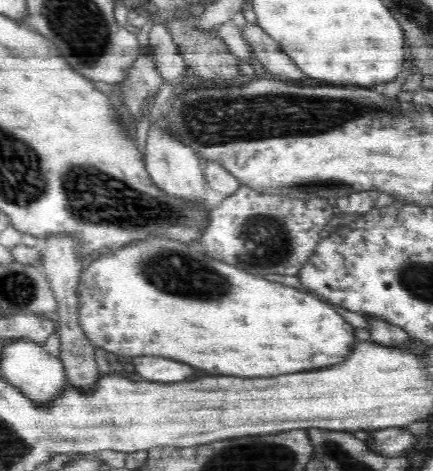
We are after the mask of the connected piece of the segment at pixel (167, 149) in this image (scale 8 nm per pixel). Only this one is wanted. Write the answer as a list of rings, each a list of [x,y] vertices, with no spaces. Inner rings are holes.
[[[152,125],[148,130],[146,140],[145,168],[148,169],[152,183],[167,191],[176,198],[204,199],[207,201],[205,178],[203,177],[203,162],[188,145],[179,142],[171,136],[163,126]]]

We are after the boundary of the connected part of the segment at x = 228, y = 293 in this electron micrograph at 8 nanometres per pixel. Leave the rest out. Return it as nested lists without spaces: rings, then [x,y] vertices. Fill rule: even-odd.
[[[152,238],[152,242],[133,244],[128,248],[116,250],[112,253],[95,256],[89,266],[84,269],[79,280],[78,298],[80,308],[79,321],[84,335],[90,340],[94,348],[103,348],[106,352],[120,356],[124,360],[126,356],[166,356],[174,358],[180,362],[188,362],[190,366],[202,368],[212,374],[232,374],[232,376],[242,376],[242,378],[258,378],[258,376],[278,376],[278,374],[292,374],[292,372],[302,372],[302,370],[316,370],[316,368],[328,368],[336,366],[346,361],[358,345],[358,340],[354,338],[354,328],[340,316],[331,305],[324,304],[312,293],[302,292],[294,287],[283,285],[282,283],[268,282],[261,275],[253,275],[235,266],[217,261],[215,258],[200,256],[202,249],[196,244],[183,245],[180,242],[168,242],[166,238]]]

